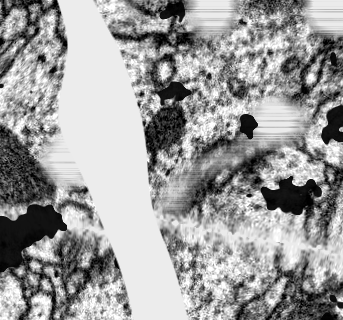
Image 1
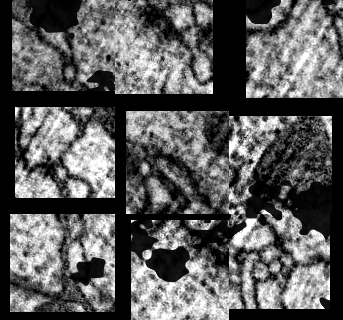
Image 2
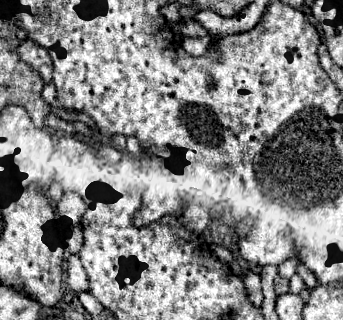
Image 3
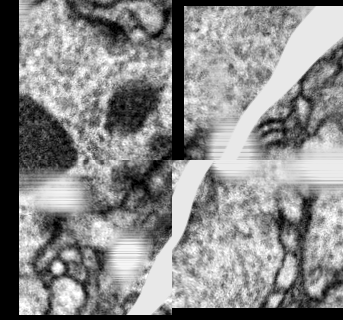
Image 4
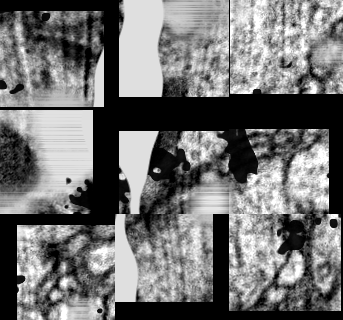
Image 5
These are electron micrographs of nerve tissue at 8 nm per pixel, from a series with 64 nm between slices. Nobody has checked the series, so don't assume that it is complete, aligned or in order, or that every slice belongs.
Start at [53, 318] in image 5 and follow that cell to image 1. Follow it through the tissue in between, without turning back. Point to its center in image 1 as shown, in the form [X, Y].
[39, 312]

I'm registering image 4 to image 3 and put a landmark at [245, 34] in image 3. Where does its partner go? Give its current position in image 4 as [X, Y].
[87, 24]

